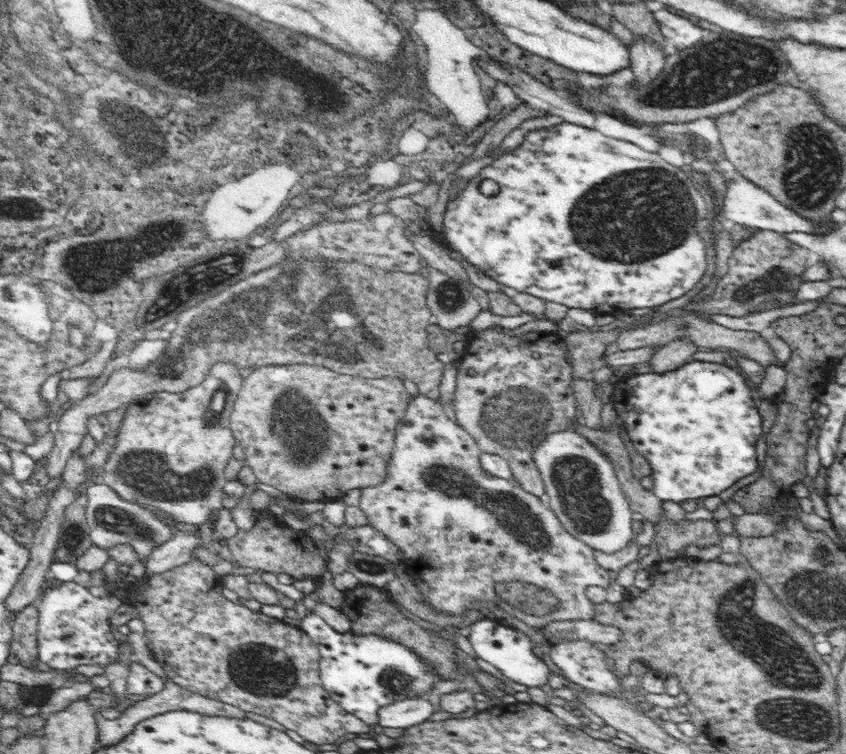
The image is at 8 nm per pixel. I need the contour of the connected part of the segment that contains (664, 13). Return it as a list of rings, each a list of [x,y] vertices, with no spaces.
[[[664,8],[651,13],[663,36],[672,40],[678,50],[690,48],[703,38],[702,34],[705,32],[702,32],[698,26],[694,26],[687,18],[673,14]]]

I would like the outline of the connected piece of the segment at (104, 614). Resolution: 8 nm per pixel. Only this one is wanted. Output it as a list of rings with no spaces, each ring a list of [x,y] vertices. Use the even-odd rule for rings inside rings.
[[[60,581],[57,585],[44,589],[41,596],[33,602],[39,612],[37,632],[39,661],[57,670],[69,670],[80,665],[95,664],[107,667],[110,663],[113,663],[119,655],[119,642],[112,635],[114,628],[112,628],[112,624],[108,624],[108,619],[122,603],[116,594],[98,598],[90,594],[84,583],[79,582],[77,584],[75,581]]]

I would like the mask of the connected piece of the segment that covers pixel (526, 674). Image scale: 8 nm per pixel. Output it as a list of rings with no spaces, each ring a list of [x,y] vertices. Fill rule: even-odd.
[[[485,617],[470,626],[468,640],[478,657],[486,660],[492,666],[496,666],[510,681],[514,681],[524,688],[548,685],[551,670],[540,657],[534,654],[532,641],[524,633],[508,627],[505,623],[500,625],[496,623],[496,620],[489,620]]]

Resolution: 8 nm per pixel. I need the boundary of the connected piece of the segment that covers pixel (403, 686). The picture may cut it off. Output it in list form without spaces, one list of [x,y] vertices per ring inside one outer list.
[[[309,612],[301,619],[301,627],[306,631],[315,643],[321,654],[319,662],[319,671],[321,672],[321,682],[324,689],[346,712],[360,718],[366,724],[376,724],[379,716],[378,709],[385,707],[392,702],[404,700],[404,698],[418,698],[422,694],[432,690],[434,684],[442,680],[438,674],[432,673],[432,667],[426,661],[420,659],[418,654],[412,649],[382,637],[380,635],[356,635],[352,631],[345,633],[336,632],[325,620],[322,620],[316,613]]]

